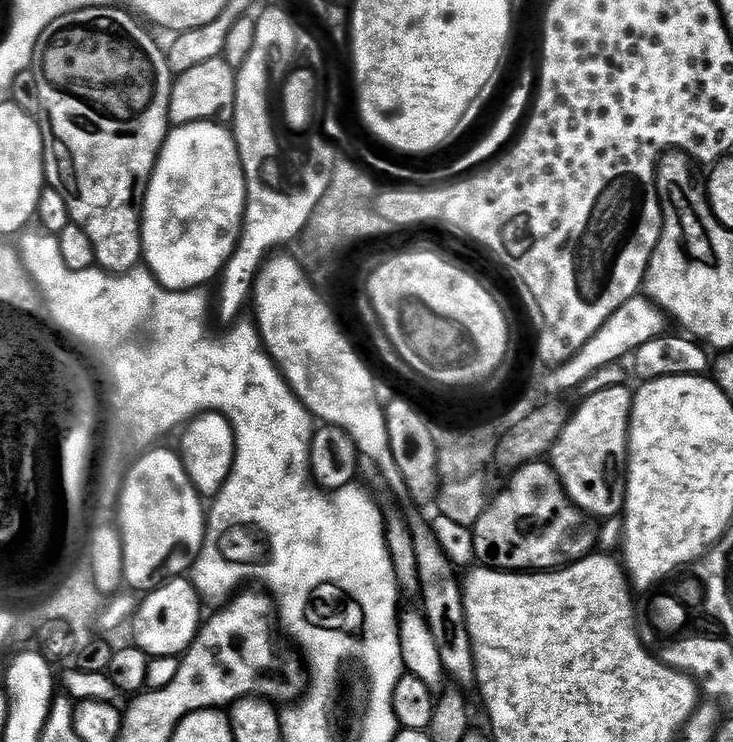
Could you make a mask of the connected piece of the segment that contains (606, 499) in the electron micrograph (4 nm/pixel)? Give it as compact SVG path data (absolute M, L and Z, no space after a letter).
M614 386L587 397L556 439L550 463L566 494L593 518L620 516L624 512L625 477L628 467L628 424L631 422L633 389Z

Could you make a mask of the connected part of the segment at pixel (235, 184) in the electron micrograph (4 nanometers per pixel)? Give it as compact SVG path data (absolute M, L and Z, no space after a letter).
M211 120L173 127L160 148L156 169L142 197L140 237L144 247L143 263L157 282L170 291L184 292L207 286L223 273L224 265L235 252L247 207L248 187L244 181L236 137L231 131L225 125L223 128L220 122Z

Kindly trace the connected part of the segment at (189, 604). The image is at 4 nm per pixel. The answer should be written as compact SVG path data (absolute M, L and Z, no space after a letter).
M188 578L168 580L158 588L153 588L139 601L130 620L135 647L148 653L149 657L180 656L196 641L196 633L202 627L202 597L196 585Z

